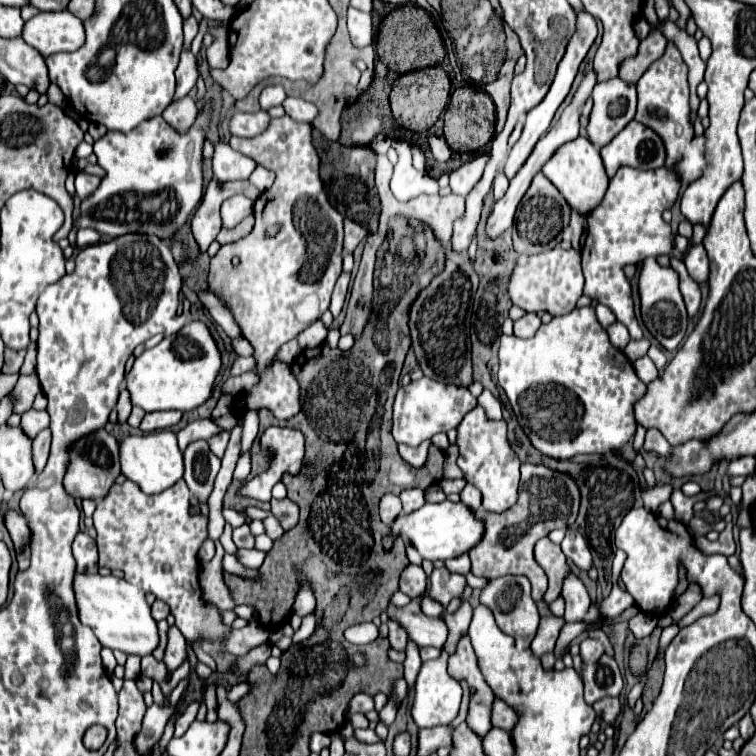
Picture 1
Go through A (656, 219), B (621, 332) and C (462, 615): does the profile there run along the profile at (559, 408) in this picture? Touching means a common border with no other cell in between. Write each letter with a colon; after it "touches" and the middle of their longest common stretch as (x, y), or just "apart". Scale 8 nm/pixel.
A: touches (598, 320)
B: touches (611, 341)
C: apart

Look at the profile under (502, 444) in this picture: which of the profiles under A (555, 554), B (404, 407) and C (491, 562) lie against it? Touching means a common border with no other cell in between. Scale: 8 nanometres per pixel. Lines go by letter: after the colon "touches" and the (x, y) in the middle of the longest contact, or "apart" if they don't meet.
A: apart
B: touches (466, 414)
C: touches (517, 495)

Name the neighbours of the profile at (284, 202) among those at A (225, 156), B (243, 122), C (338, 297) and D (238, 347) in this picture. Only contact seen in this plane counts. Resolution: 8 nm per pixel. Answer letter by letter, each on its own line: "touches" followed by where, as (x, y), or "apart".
A: touches (242, 153)
B: touches (253, 135)
C: touches (335, 282)
D: touches (249, 343)

